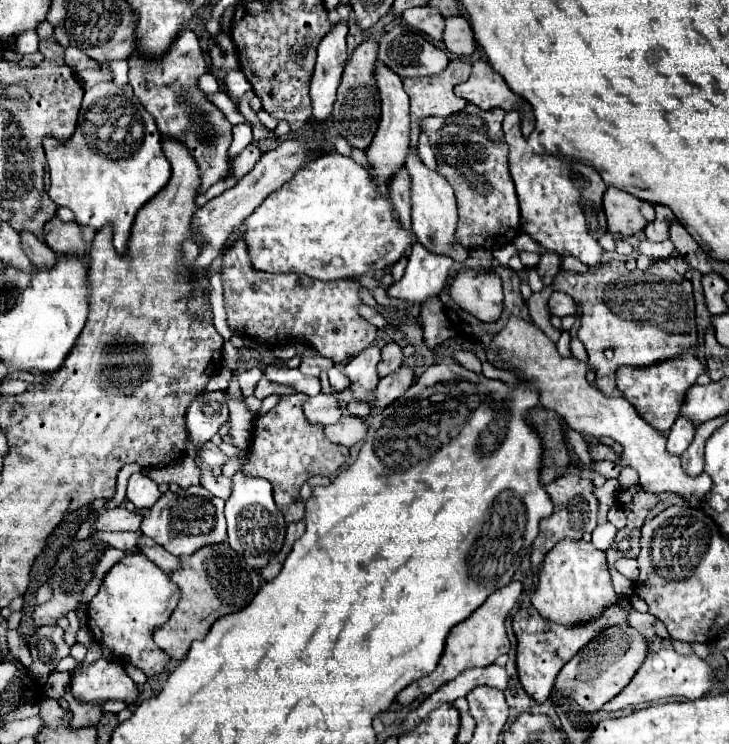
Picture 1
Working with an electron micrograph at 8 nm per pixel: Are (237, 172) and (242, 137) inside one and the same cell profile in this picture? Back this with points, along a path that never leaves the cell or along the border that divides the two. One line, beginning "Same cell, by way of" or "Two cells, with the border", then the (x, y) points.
Two cells, with the border (232, 161), (240, 152), (242, 152), (244, 148), (247, 148), (250, 144), (252, 144)

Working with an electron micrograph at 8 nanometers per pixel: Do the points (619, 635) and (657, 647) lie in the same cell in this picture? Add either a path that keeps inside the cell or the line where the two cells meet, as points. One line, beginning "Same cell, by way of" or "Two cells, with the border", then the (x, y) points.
Two cells, with the border (620, 693), (630, 683), (630, 680), (632, 680), (638, 668), (642, 665), (647, 654), (646, 639), (637, 630), (627, 625)

